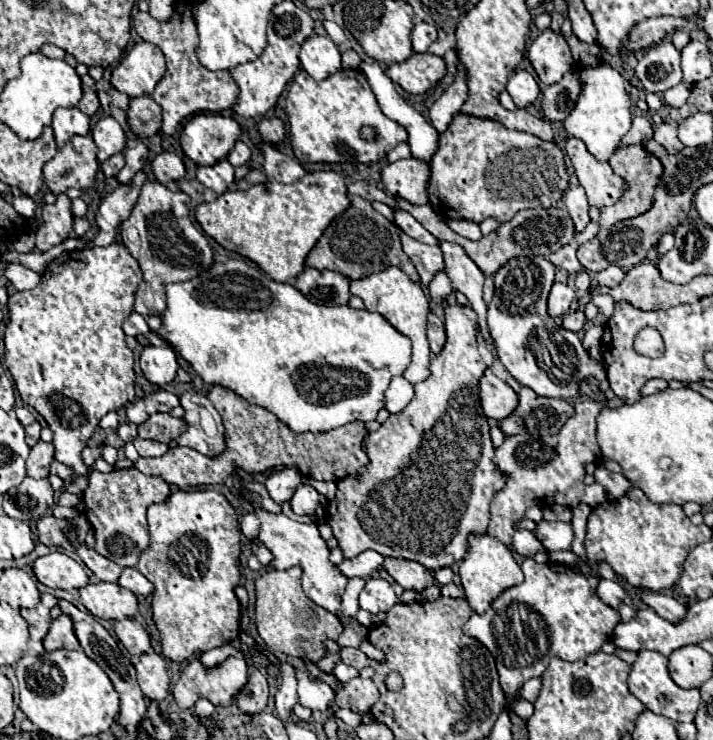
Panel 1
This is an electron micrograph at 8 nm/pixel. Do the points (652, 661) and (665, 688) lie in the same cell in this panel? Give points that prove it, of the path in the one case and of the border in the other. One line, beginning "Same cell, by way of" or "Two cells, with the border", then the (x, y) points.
Same cell, by way of (662, 673)

